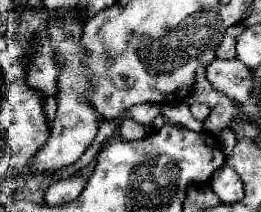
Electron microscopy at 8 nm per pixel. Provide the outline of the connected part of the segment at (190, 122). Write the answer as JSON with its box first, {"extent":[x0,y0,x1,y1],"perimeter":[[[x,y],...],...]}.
{"extent":[161,103,203,133],"perimeter":[[[179,103],[179,105],[165,105],[165,107],[161,107],[161,113],[163,113],[163,117],[165,117],[169,123],[177,123],[177,125],[189,127],[191,131],[197,131],[197,133],[199,133],[201,127],[203,127],[201,121],[193,119],[189,107],[183,105],[183,103]]]}

